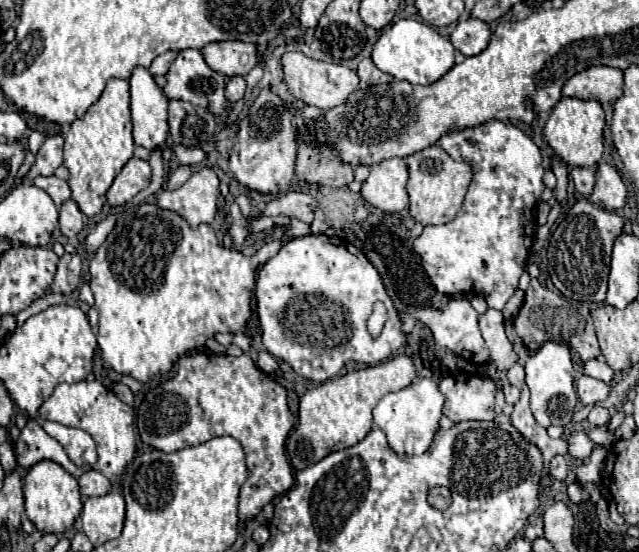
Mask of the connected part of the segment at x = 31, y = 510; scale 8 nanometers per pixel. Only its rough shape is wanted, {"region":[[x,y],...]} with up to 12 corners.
{"region":[[35,463],[25,513],[43,533],[69,531],[81,513],[77,479]]}

